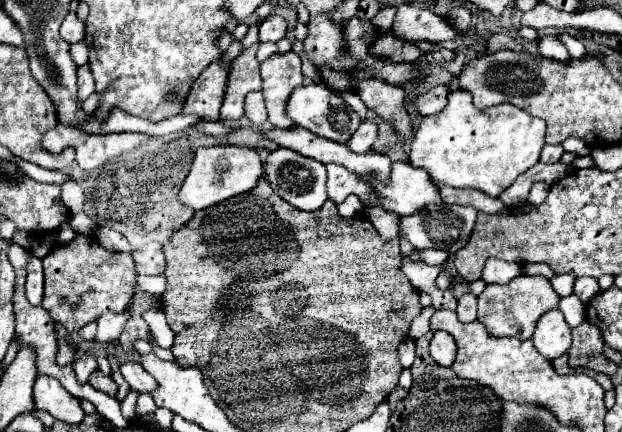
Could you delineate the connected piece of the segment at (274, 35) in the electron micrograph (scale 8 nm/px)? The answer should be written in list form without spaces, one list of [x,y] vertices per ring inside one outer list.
[[[268,16],[260,22],[260,42],[278,42],[286,36],[288,24],[282,16]]]

